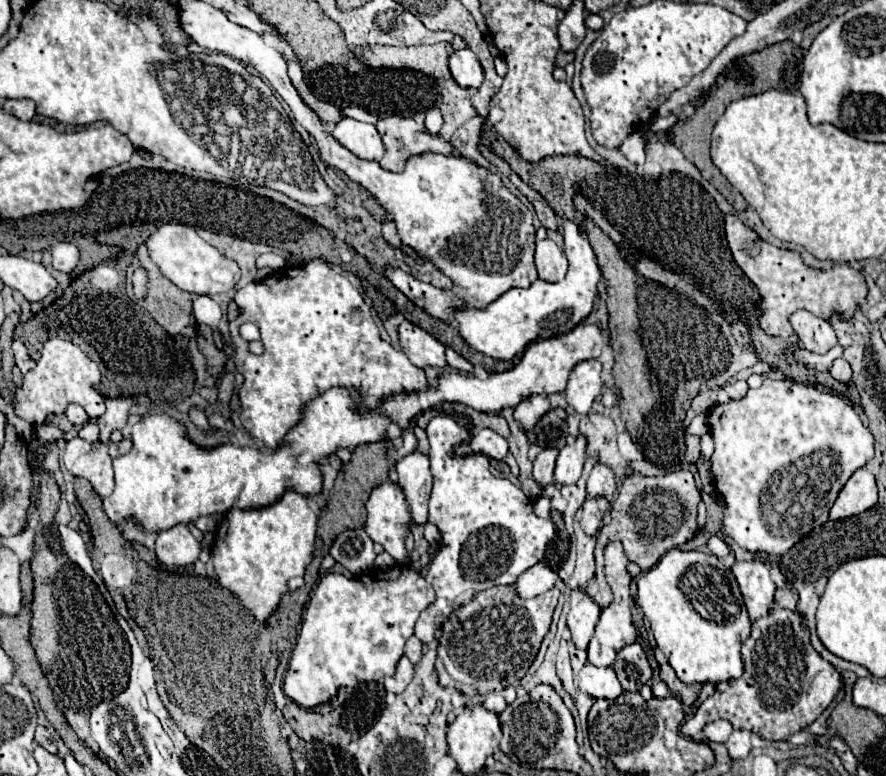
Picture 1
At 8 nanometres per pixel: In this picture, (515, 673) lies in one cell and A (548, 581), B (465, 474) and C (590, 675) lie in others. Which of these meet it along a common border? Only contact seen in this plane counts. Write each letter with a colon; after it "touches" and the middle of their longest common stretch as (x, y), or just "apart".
A: touches (530, 597)
B: touches (469, 601)
C: apart

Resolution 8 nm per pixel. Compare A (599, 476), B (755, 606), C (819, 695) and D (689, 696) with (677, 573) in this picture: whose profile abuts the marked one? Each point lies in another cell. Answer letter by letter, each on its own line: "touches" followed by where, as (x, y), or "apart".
A: apart
B: touches (741, 595)
C: touches (742, 658)
D: touches (677, 675)

